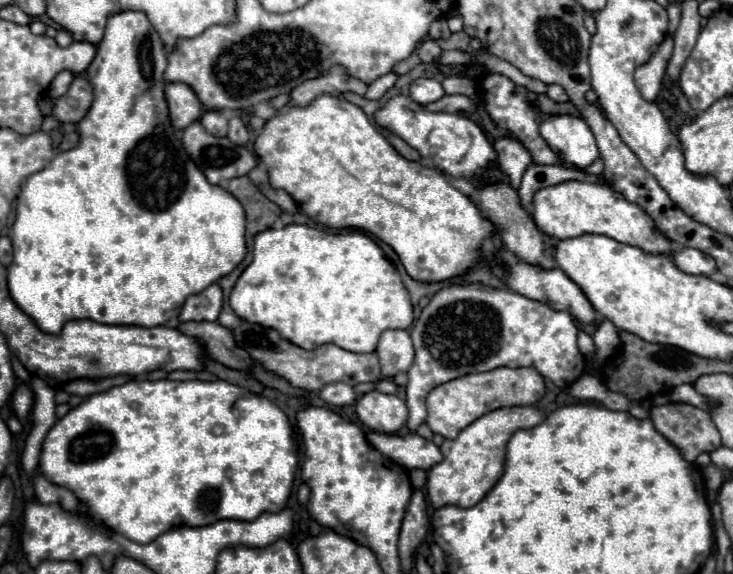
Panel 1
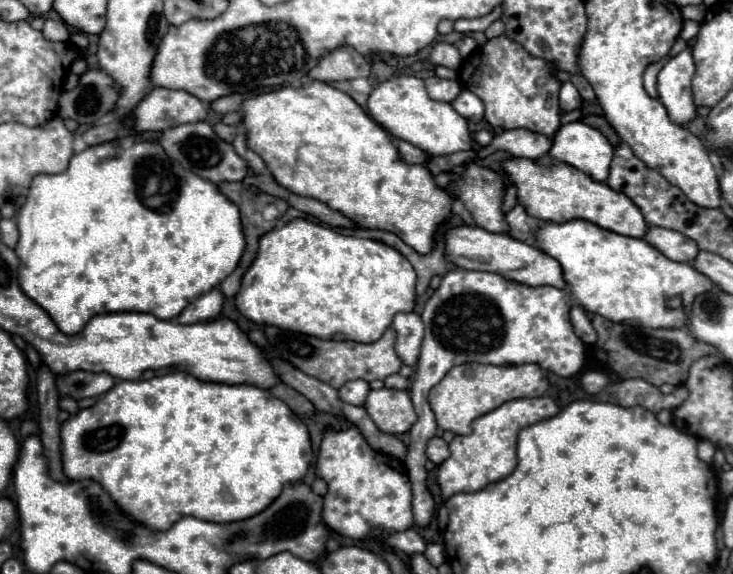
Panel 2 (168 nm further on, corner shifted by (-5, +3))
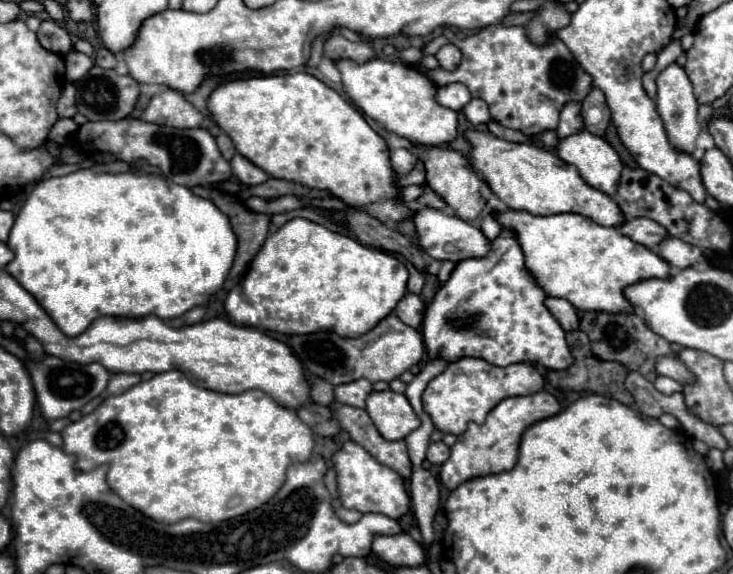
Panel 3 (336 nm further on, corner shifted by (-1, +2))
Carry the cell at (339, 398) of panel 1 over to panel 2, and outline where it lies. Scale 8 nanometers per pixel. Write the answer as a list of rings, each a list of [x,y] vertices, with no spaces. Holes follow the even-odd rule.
[[[347,381],[341,389],[339,389],[339,399],[351,405],[363,405],[365,397],[369,393],[369,383],[367,381]]]

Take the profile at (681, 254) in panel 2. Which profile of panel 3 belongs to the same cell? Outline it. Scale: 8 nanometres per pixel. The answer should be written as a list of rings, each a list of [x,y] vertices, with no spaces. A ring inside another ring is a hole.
[[[631,218],[631,220],[623,220],[623,224],[619,224],[621,234],[629,236],[633,242],[643,244],[647,248],[655,248],[657,242],[661,242],[661,238],[667,238],[667,230],[649,220],[649,218]]]

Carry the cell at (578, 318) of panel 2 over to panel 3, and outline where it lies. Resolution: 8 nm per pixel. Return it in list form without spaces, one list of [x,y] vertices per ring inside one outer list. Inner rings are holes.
[[[545,298],[545,306],[553,314],[553,318],[563,326],[563,330],[579,328],[579,316],[571,302],[567,302],[563,298]]]

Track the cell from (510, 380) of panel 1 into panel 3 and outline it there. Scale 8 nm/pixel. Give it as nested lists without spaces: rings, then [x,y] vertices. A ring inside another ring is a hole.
[[[459,358],[449,362],[449,366],[435,376],[423,392],[423,410],[431,416],[437,430],[443,434],[463,434],[469,422],[485,422],[489,410],[493,410],[501,400],[511,396],[535,394],[543,388],[543,376],[533,364],[519,362],[505,368],[493,366],[479,358]]]

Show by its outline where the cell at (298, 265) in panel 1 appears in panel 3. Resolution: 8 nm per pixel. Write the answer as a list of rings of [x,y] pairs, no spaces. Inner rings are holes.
[[[293,218],[273,232],[257,256],[253,258],[247,276],[225,298],[225,312],[235,324],[253,326],[285,336],[313,334],[317,330],[335,330],[347,338],[357,338],[369,332],[385,314],[391,314],[397,302],[407,292],[407,268],[395,256],[359,244],[355,238],[331,232],[329,228],[305,218]]]

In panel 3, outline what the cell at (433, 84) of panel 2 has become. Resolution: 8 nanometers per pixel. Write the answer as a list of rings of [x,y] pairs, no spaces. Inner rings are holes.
[[[459,82],[441,86],[441,88],[437,90],[437,102],[439,102],[441,106],[445,106],[445,108],[455,110],[455,112],[463,110],[463,106],[467,106],[471,98],[473,98],[473,96],[471,96],[471,92],[467,90],[467,86],[465,86],[465,84],[459,84]]]

